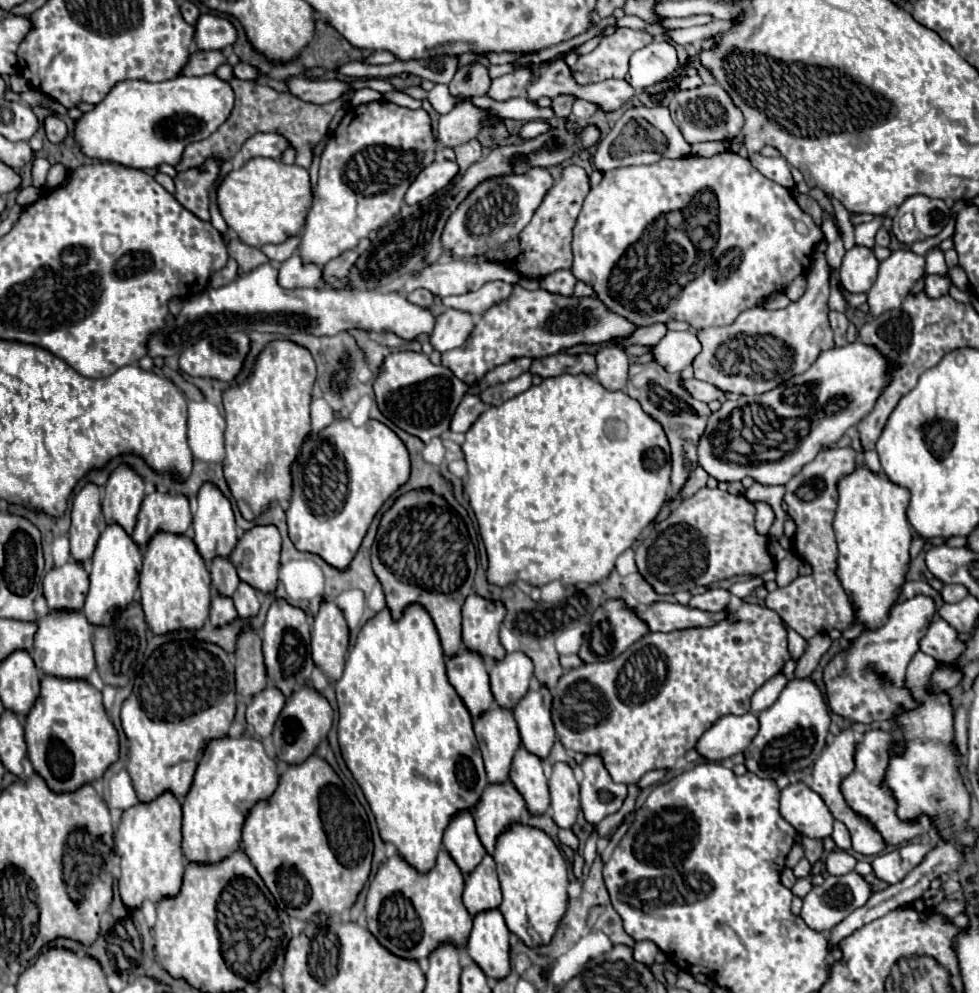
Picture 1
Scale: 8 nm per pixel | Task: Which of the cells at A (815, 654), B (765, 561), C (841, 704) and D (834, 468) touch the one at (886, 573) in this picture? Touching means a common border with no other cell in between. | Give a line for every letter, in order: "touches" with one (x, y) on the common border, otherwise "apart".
A: apart
B: apart
C: touches (884, 622)
D: touches (836, 540)

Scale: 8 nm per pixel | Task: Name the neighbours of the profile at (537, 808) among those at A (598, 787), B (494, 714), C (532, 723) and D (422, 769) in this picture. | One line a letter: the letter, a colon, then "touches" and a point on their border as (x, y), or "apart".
A: apart
B: touches (512, 762)
C: touches (532, 753)
D: apart

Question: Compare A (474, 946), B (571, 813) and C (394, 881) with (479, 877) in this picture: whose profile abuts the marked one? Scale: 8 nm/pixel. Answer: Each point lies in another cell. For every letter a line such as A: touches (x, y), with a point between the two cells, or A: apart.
A: touches (485, 911)
B: apart
C: touches (462, 899)

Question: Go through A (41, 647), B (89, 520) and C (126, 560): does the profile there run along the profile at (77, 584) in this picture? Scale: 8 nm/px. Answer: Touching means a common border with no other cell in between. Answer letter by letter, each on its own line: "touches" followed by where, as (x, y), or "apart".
A: touches (65, 610)
B: touches (79, 562)
C: touches (88, 587)

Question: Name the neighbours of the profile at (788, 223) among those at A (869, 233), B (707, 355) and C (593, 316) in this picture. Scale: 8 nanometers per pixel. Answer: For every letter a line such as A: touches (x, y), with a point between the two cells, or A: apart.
A: apart
B: touches (743, 311)
C: touches (614, 312)

